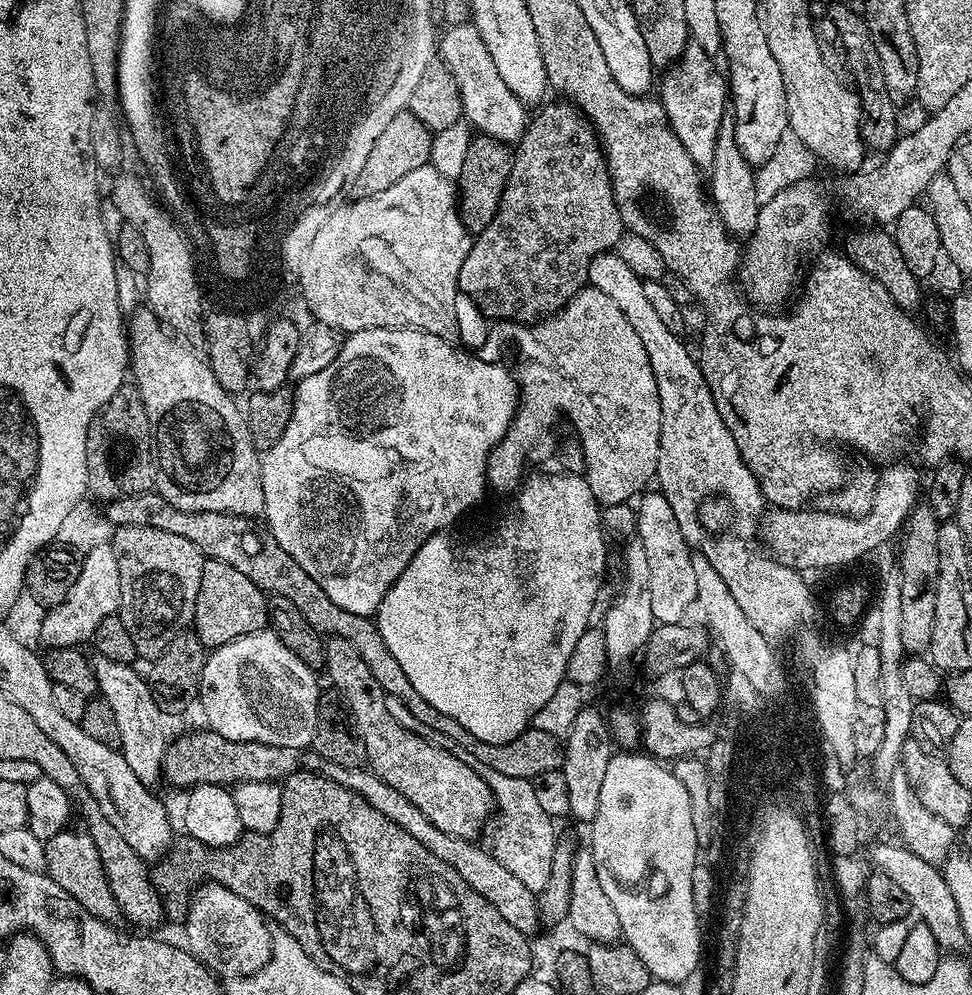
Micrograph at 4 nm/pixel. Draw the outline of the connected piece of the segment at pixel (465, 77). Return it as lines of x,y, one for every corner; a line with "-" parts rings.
471,22
453,24
448,33
438,40
438,56
446,71
456,79
460,87
460,107
465,121
477,133
490,136
501,142
519,141
530,119
529,109
502,82
498,74
498,66
494,66
494,58
490,58
490,50
486,50
486,42
478,34

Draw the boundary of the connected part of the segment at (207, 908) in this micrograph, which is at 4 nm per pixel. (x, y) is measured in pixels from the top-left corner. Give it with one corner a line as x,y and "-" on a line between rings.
219,882
204,883
208,884
191,893
188,915
182,924
188,951
217,977
254,975
272,957
272,932
264,913
246,902
236,888
226,888

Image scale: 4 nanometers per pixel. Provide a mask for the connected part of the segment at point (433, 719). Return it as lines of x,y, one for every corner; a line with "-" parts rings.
425,707
423,711
424,713
421,711
418,716
419,727
421,729
429,728
430,731
437,732
438,735
445,736
448,740
453,740
457,744
457,746
455,745
457,749
465,748
469,752
467,755
481,769
498,770
500,774
510,774
512,778
522,778
530,781
538,774
559,772
563,769
564,744
561,737
554,734
546,734
546,730
538,730
529,726
524,729
522,734
518,734
510,742
491,744
490,742
482,742
478,738
474,738
474,734
470,734
470,730
458,726
458,722
454,722
454,718
442,714
442,710

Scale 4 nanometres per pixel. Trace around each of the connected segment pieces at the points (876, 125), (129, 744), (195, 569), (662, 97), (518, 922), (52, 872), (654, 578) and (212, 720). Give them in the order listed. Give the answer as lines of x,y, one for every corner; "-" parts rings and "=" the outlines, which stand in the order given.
832,4
828,8
828,16
840,35
840,44
844,47
844,60
850,71
856,75
855,87
859,89
863,100
863,120
860,124
862,139
869,149
879,154
887,154
897,142
902,128
896,125
898,106
888,97
888,91
882,78
882,66
878,62
878,50
874,50
874,38
870,34
863,15
844,4
=
105,656
91,657
99,695
110,702
110,710
114,710
114,718
118,722
118,747
121,754
134,770
138,782
149,786
161,783
164,771
164,753
168,751
169,737
164,737
164,724
158,702
152,693
151,686
143,675
140,676
131,664
114,662
=
126,524
115,529
116,537
110,540
118,558
118,574
122,578
119,616
134,638
137,657
155,658
163,654
178,634
189,631
194,618
194,602
198,602
198,586
202,586
202,566
206,559
203,552
186,538
158,530
149,524
=
689,42
679,60
663,73
664,81
658,93
659,102
666,110
666,118
674,134
678,134
678,140
682,146
686,146
686,154
694,158
697,168
701,170
711,169
718,130
726,119
724,107
728,108
730,104
725,73
716,69
714,61
702,46
=
311,750
305,751
303,756
303,767
307,771
329,776
342,786
354,790
362,798
366,798
366,802
370,802
370,806
374,806
374,810
378,810
378,814
386,814
386,818
390,818
390,822
402,826
402,830
406,830
406,834
418,838
418,842
422,842
422,846
426,846
426,850
430,850
430,854
434,854
438,858
442,858
442,862
454,866
454,870
458,870
458,874
462,874
462,878
466,878
468,885
474,890
478,890
478,894
482,894
482,898
486,898
486,902
490,902
490,906
494,906
494,910
498,910
498,914
502,914
502,918
506,918
506,922
510,922
510,926
514,926
514,930
532,934
532,931
538,928
537,897
530,890
526,890
526,886
522,886
522,881
514,878
514,874
510,874
510,870
506,870
506,866
502,866
495,860
489,851
484,849
483,852
473,841
459,840
457,836
446,834
446,830
438,830
438,826
434,826
434,822
430,822
408,798
402,798
402,794
398,794
398,790
394,790
394,786
386,786
386,782
382,782
382,778
378,778
375,772
364,768
338,766
=
69,826
63,832
54,834
54,838
44,841
44,871
50,879
58,882
58,886
62,886
62,890
66,890
66,894
78,898
78,902
82,902
82,906
86,906
86,910
90,910
94,918
119,921
120,907
108,885
102,858
98,858
98,846
94,846
94,838
90,838
88,831
75,832
74,828
=
648,490
639,497
640,506
635,509
636,527
635,535
646,549
646,562
650,566
650,610
654,610
654,618
657,624
679,624
685,619
688,607
696,604
696,591
698,582
694,578
693,549
688,539
682,534
678,518
674,518
674,510
670,502
658,490
=
255,632
242,638
234,638
234,642
226,642
226,646
218,646
207,653
198,700
204,703
207,727
222,734
222,738
234,742
258,742
304,750
312,743
318,718
322,685
316,681
316,676
317,673
308,668
306,662
302,662
302,658
294,654
294,650
288,649
276,632

